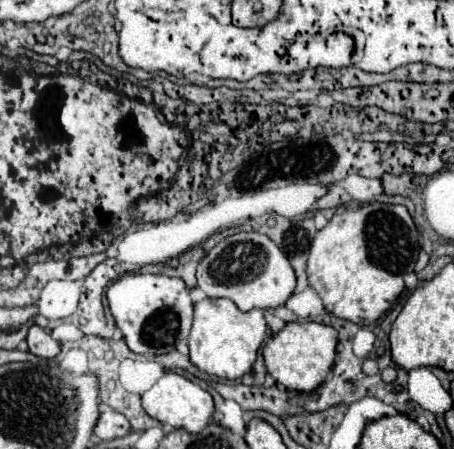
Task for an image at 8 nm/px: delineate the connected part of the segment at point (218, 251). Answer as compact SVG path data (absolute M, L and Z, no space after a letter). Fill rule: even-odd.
M235 233L225 237L221 243L217 243L199 263L197 267L197 285L199 289L203 289L207 293L207 297L217 299L217 297L227 297L231 299L241 311L251 311L255 307L259 309L273 309L273 307L281 307L287 303L287 299L295 293L295 271L289 263L289 259L281 253L281 249L267 237L261 233Z

